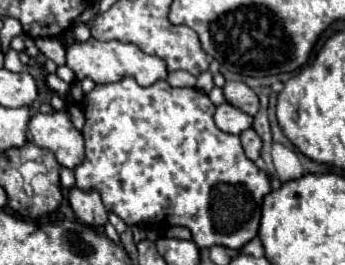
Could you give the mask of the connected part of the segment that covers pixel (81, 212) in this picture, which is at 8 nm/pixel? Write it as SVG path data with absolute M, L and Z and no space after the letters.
M72 187L68 193L68 201L76 213L76 217L84 223L90 223L92 227L100 227L108 223L108 211L98 195L98 191L82 191L78 187Z

